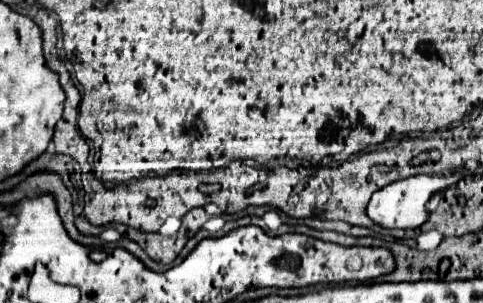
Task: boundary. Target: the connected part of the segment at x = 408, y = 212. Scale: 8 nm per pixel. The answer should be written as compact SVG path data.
M414 175L408 179L402 179L400 183L390 183L388 187L382 187L372 195L368 203L368 217L388 229L418 229L428 221L428 209L426 203L430 197L438 191L448 189L454 185L458 177L438 177L438 175Z

